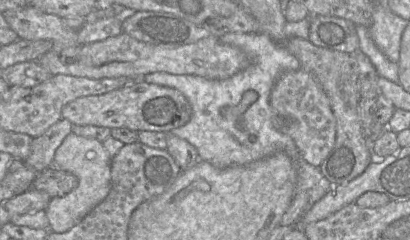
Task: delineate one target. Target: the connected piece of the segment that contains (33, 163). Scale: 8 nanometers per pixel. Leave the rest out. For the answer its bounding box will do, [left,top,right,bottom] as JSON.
[25,118,72,173]

